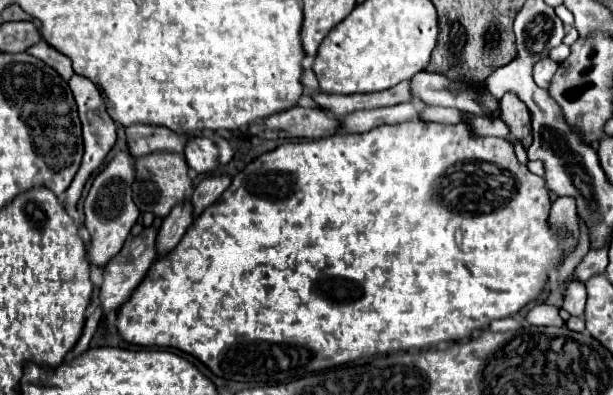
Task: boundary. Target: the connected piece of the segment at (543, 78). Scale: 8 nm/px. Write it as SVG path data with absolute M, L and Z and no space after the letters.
M543 58L541 62L537 62L537 66L533 66L533 82L539 88L549 88L555 70L557 70L557 62L553 62L551 58Z

